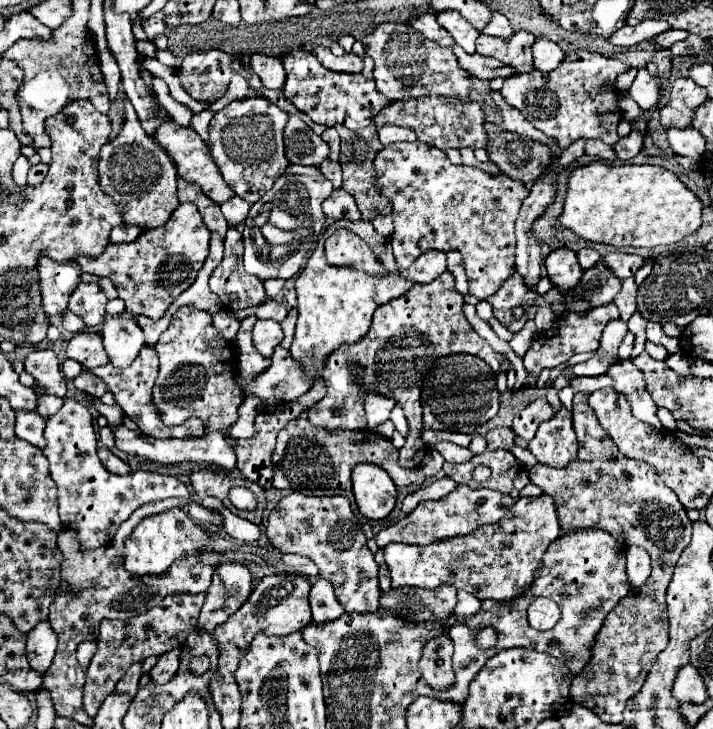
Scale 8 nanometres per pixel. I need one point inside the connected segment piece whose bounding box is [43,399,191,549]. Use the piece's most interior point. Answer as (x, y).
(94, 502)

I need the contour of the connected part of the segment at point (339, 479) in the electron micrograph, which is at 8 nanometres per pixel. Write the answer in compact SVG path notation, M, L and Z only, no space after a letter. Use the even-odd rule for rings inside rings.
M307 411L301 417L287 423L277 435L277 447L273 451L273 487L275 489L343 489L351 491L351 469L357 463L373 463L383 467L397 487L419 487L425 481L423 471L403 469L397 463L399 453L389 439L375 431L329 431L315 427L307 419Z

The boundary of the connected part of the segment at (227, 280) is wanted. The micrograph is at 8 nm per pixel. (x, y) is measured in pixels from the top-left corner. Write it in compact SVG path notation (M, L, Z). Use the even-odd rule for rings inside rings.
M235 227L227 229L225 235L225 255L223 261L213 271L209 285L221 299L221 303L237 313L247 307L257 307L265 299L263 283L257 277L247 275L241 267L243 259L243 241L241 233Z

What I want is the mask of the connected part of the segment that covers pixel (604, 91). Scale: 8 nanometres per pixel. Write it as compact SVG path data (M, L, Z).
M577 49L563 59L557 71L543 73L535 69L531 73L505 79L501 95L505 95L505 101L511 107L519 109L525 119L533 123L533 127L555 139L561 149L567 149L581 137L615 145L619 141L617 125L623 119L617 105L619 89L615 87L615 81L629 69L631 65L625 61L613 61L599 53Z

